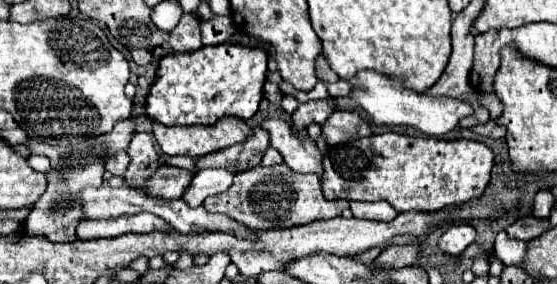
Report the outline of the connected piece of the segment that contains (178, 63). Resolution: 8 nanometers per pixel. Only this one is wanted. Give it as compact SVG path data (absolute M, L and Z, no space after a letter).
M222 43L194 53L166 55L156 71L146 97L146 115L162 125L214 125L222 117L250 119L262 101L262 85L268 73L268 55L262 49Z

